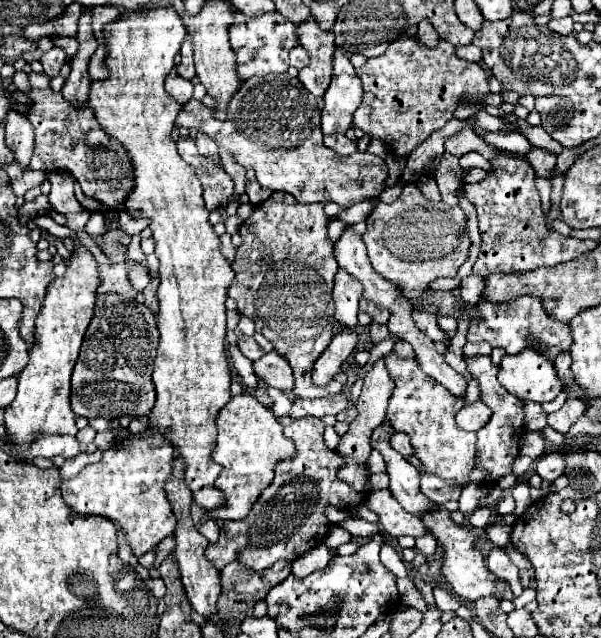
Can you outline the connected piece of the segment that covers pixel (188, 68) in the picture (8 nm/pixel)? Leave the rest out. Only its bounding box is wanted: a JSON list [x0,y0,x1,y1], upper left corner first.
[176,38,196,80]

